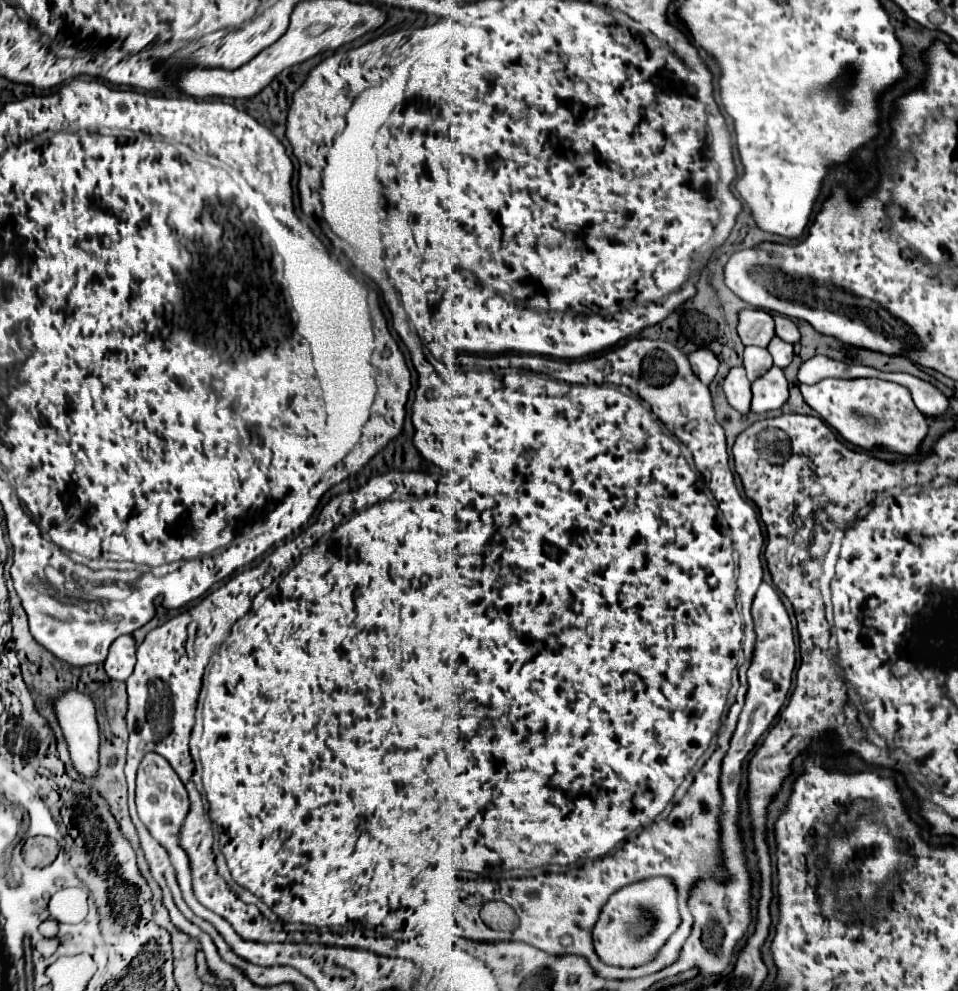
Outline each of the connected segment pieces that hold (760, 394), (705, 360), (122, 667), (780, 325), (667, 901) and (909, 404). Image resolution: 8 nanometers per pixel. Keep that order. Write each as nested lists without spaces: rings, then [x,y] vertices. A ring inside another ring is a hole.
[[[772,366],[764,376],[752,382],[752,412],[768,412],[780,408],[788,400],[788,382],[784,370]]]
[[[698,348],[696,352],[688,354],[688,360],[692,364],[692,370],[694,374],[704,382],[704,384],[710,384],[712,378],[716,376],[716,370],[718,370],[718,360],[714,356],[714,352],[710,348]]]
[[[120,636],[112,642],[108,658],[104,662],[106,674],[112,680],[126,680],[136,664],[136,642],[132,636]]]
[[[774,312],[772,316],[774,316],[774,324],[776,324],[776,336],[782,338],[784,342],[796,344],[796,342],[800,340],[800,332],[798,332],[796,324],[794,324],[790,318],[782,316],[782,314],[776,314],[776,312]]]
[[[654,876],[646,878],[634,884],[624,886],[622,890],[614,892],[608,902],[604,904],[600,918],[592,930],[592,942],[594,950],[600,956],[600,960],[608,966],[616,968],[636,968],[652,962],[660,948],[666,944],[666,940],[676,932],[682,918],[678,912],[678,894],[672,878],[666,876]],[[642,908],[652,908],[652,912],[658,916],[658,928],[650,932],[650,936],[632,936],[632,928],[638,926]]]
[[[826,378],[812,386],[800,384],[800,394],[804,402],[812,410],[816,410],[818,416],[828,426],[832,426],[846,442],[864,450],[882,448],[892,454],[912,456],[918,454],[918,446],[928,432],[926,416],[914,406],[910,392],[894,382],[884,382],[878,378]]]

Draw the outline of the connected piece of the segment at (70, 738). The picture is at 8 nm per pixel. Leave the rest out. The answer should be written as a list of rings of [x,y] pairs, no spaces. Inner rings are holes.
[[[64,690],[56,700],[54,700],[54,714],[58,720],[58,726],[62,730],[64,742],[70,752],[70,760],[74,770],[82,778],[96,778],[98,776],[98,748],[100,748],[100,732],[98,732],[98,722],[96,722],[96,708],[94,702],[88,694],[78,692],[78,690]]]

